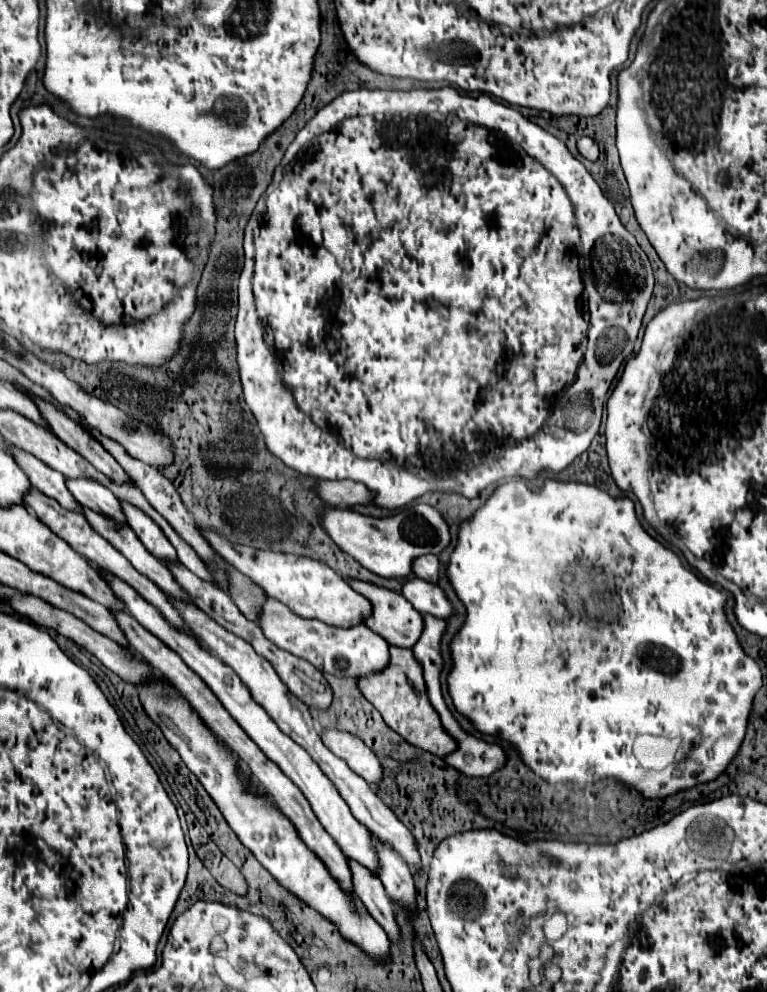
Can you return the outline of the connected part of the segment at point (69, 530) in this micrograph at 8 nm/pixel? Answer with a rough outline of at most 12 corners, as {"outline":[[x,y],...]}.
{"outline":[[42,491],[24,505],[74,551],[114,573],[192,635],[168,599],[80,513],[64,511]]}

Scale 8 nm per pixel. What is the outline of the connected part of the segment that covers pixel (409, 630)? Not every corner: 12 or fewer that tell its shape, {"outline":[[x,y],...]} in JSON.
{"outline":[[346,579],[366,599],[364,619],[396,647],[420,639],[422,615],[400,593]]}

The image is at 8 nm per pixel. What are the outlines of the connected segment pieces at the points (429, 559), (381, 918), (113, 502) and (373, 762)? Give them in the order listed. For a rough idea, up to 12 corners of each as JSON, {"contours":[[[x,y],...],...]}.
{"contours":[[[422,555],[412,561],[412,573],[436,583],[438,557]],[[352,863],[354,893],[392,941],[400,933],[380,879]],[[66,479],[74,499],[126,523],[118,499],[92,479]],[[328,729],[322,741],[368,783],[382,779],[378,757],[358,737]]]}

